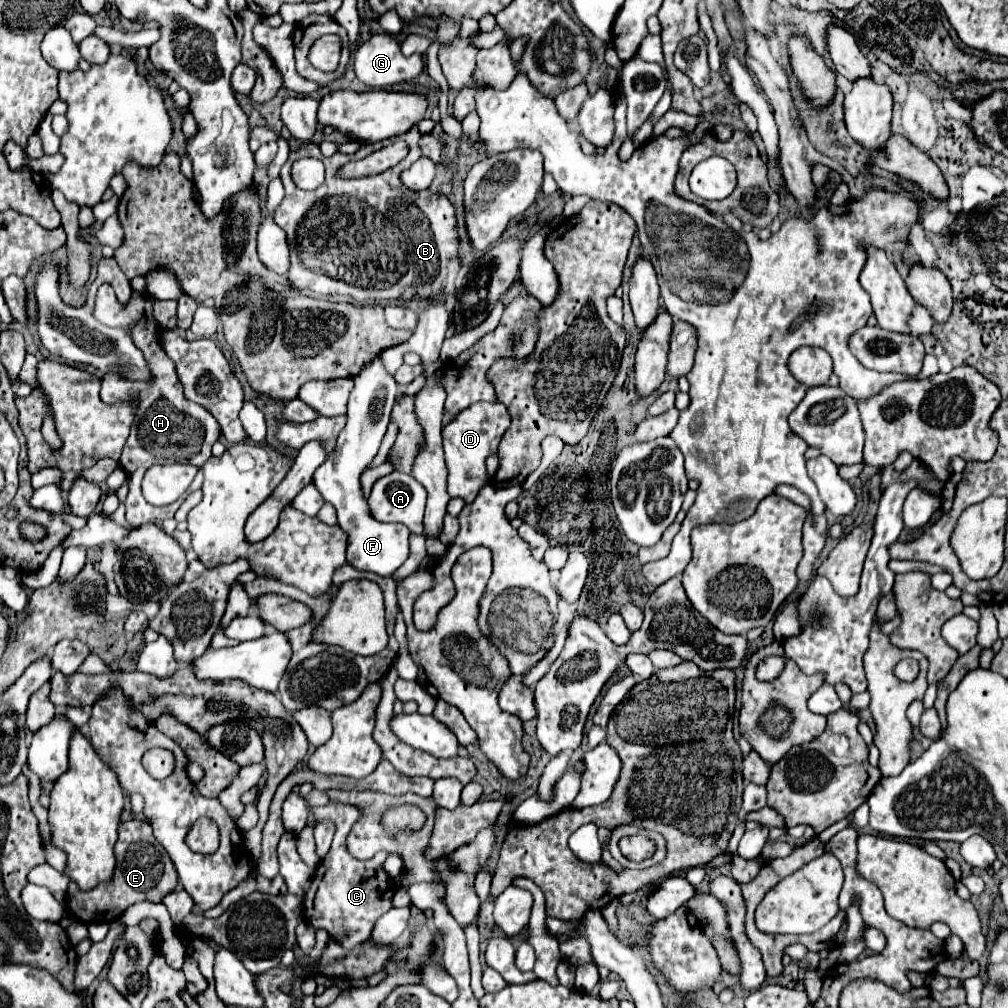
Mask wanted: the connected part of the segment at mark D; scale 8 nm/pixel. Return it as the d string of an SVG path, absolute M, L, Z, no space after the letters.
M475 403L461 411L451 423L443 427L443 449L447 463L447 491L451 497L461 497L465 503L471 503L479 489L489 483L485 469L485 459L497 453L497 445L509 427L509 413L503 403Z

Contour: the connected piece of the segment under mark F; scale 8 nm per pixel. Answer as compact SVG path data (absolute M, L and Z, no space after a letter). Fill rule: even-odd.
M381 357L373 359L373 363L369 363L369 367L365 367L365 371L361 371L361 375L357 375L353 381L355 387L349 397L347 425L339 433L333 453L315 471L313 483L323 495L325 503L335 507L339 527L347 533L349 565L363 571L373 571L383 577L391 577L393 571L397 571L409 555L409 529L401 523L381 523L371 517L361 487L361 473L369 467L369 463L375 459L381 447L391 417L391 409L399 391L395 379L385 373Z

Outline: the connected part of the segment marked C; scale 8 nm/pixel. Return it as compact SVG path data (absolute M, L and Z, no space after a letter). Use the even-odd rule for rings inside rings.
M331 801L325 806L313 807L312 818L314 820L315 816L317 819L333 819L337 823L337 829L327 857L321 861L321 867L325 871L319 879L319 885L317 885L317 891L311 903L313 907L305 909L305 913L307 913L309 923L315 929L325 929L333 939L343 943L343 947L351 949L357 943L363 943L365 939L369 939L375 921L391 909L391 903L379 897L379 887L373 881L377 871L385 863L385 855L375 855L373 859L367 859L367 861L359 861L351 857L347 849L347 835L351 833L353 825L361 819L361 813L357 807Z

